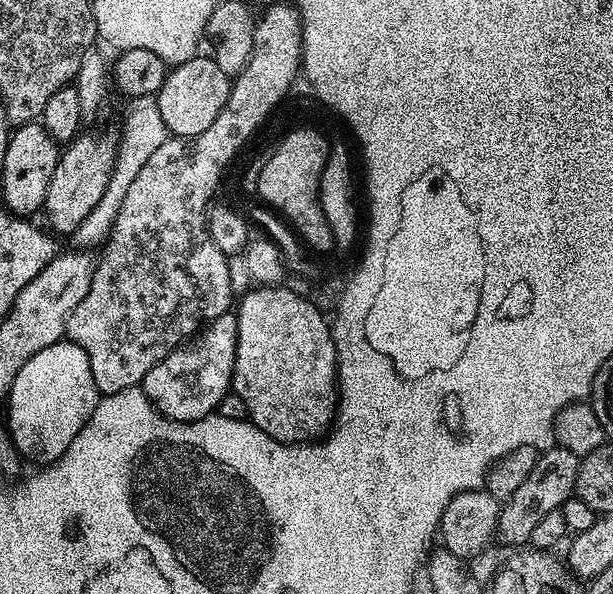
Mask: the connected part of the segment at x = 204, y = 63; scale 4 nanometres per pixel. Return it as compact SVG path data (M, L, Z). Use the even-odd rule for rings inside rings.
M197 54L186 62L175 65L165 75L159 92L154 99L162 114L162 122L166 122L169 133L173 137L183 138L197 136L202 130L210 130L214 118L222 114L226 102L230 98L232 80L221 70L218 62L211 55Z

